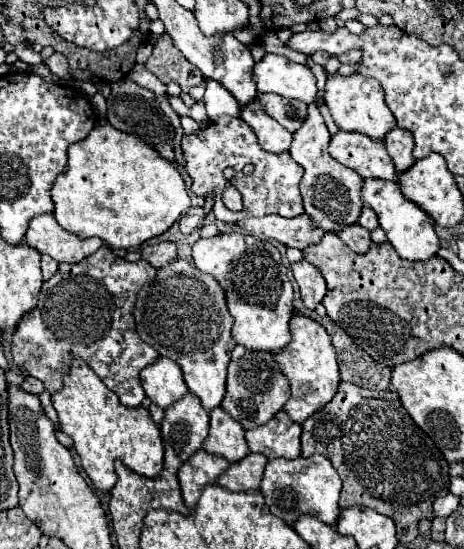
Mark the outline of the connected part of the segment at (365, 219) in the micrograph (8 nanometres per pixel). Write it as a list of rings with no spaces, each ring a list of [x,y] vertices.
[[[364,206],[364,208],[362,208],[362,214],[360,214],[358,224],[362,224],[362,226],[364,226],[364,228],[368,228],[368,230],[378,228],[378,220],[376,220],[376,214],[372,212],[372,208],[368,208],[368,206]]]

